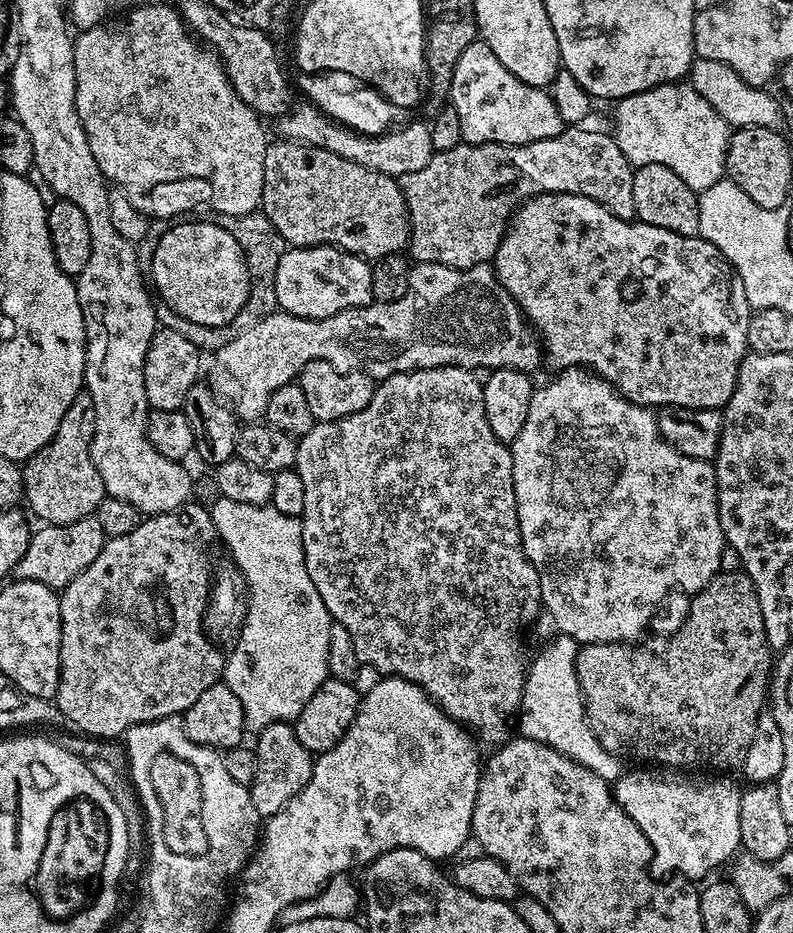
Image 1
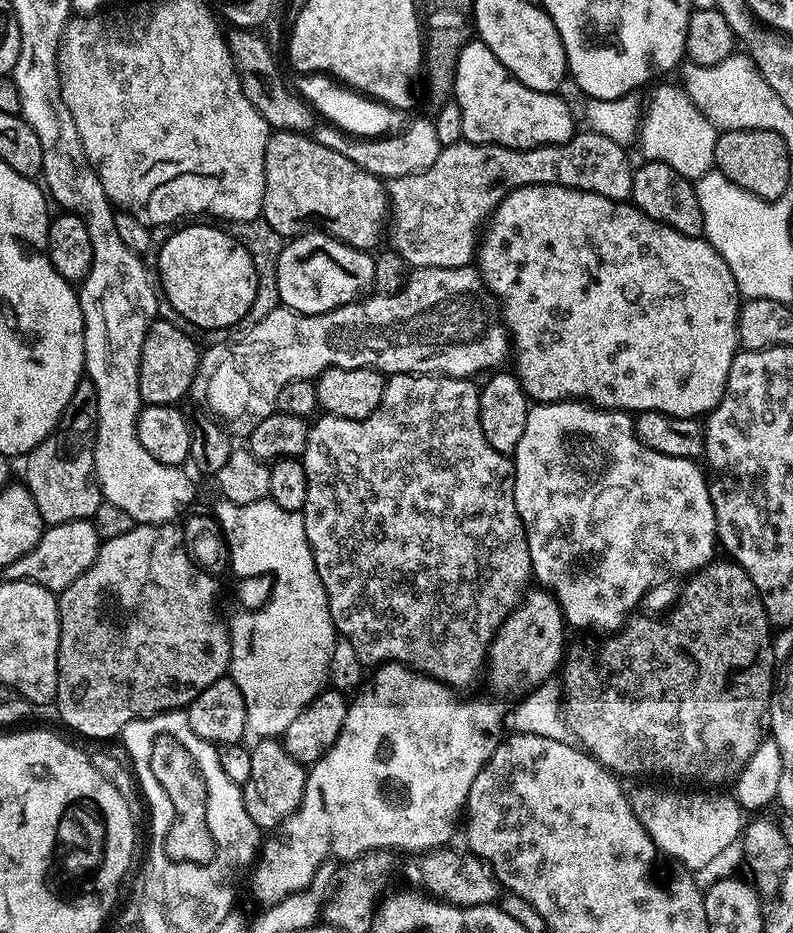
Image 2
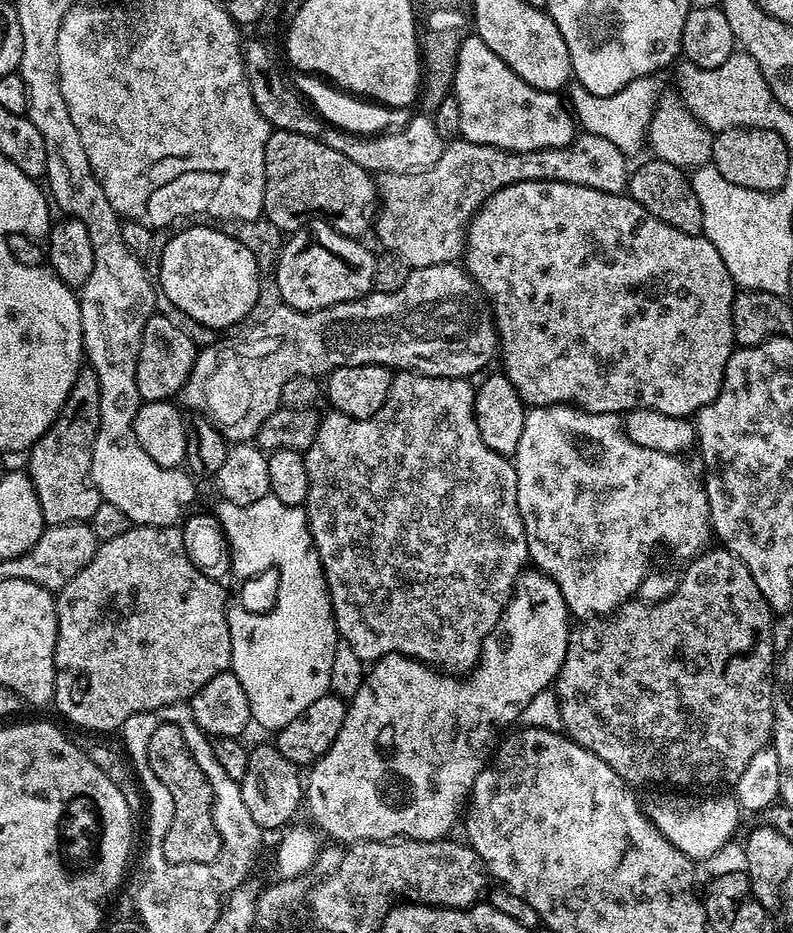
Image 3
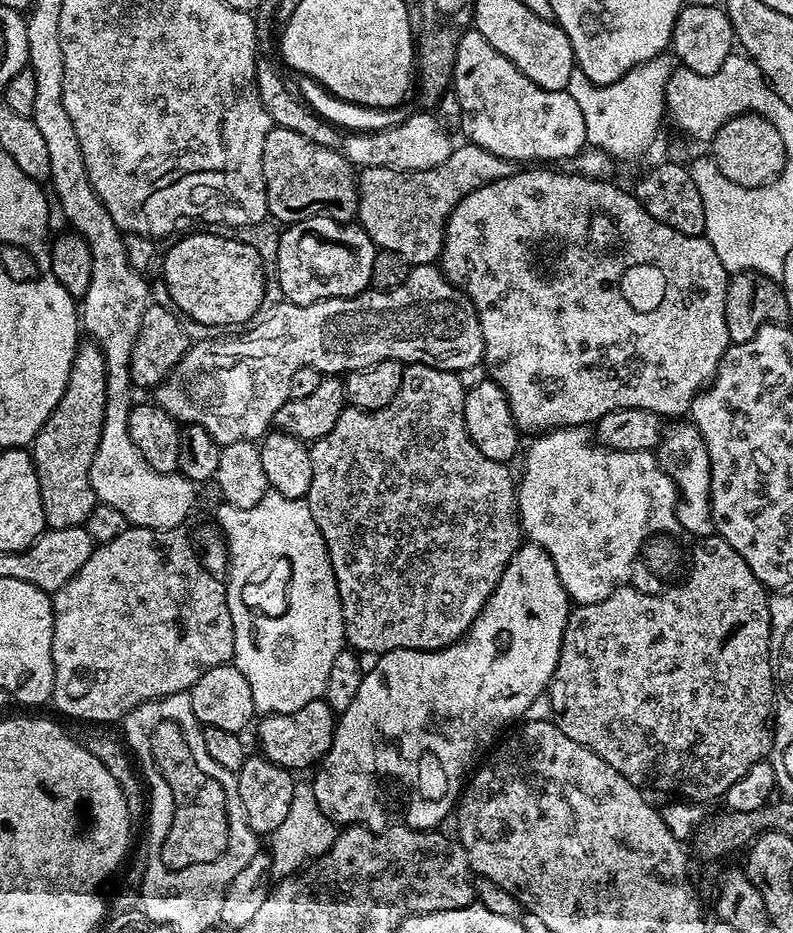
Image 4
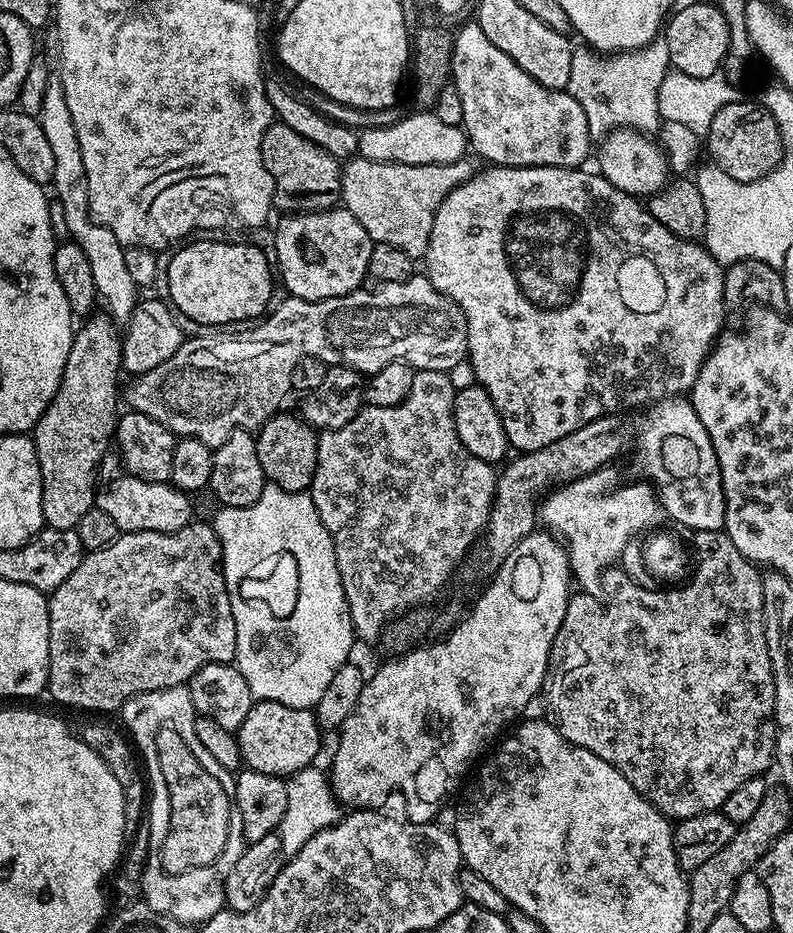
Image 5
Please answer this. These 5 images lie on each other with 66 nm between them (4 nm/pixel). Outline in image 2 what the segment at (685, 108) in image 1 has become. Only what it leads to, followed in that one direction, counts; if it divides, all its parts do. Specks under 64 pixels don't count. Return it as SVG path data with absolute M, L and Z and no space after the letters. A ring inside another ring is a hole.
M653 87L639 119L638 145L644 151L645 161L657 160L676 168L687 180L697 181L713 171L716 162L716 137L718 129L707 120L706 114L696 106L683 87Z

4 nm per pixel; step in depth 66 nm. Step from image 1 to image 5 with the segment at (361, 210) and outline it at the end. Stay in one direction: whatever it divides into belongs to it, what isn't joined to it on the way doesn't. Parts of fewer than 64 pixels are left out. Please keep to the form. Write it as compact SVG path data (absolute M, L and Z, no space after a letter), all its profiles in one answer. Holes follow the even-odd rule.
M279 122L269 124L262 138L262 162L274 182L272 198L281 213L327 212L341 203L341 161L310 142L310 138L302 138L302 134L290 130L290 126Z

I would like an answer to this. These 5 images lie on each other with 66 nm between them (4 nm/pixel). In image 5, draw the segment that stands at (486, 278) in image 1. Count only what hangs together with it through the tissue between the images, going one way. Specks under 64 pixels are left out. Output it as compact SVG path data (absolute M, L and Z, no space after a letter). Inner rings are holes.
M414 274L408 280L382 284L373 289L373 292L357 290L325 300L284 298L260 320L258 328L249 333L229 335L226 340L210 337L185 339L178 346L174 358L162 362L162 366L154 366L154 370L146 370L131 381L127 407L154 418L154 422L162 422L177 438L201 440L214 450L226 442L234 429L256 430L266 423L268 417L283 405L280 403L284 395L292 392L290 370L294 370L294 366L307 356L313 356L326 366L344 364L361 374L382 370L382 366L395 360L406 362L414 370L447 373L467 357L466 318L455 302L428 281L427 275Z

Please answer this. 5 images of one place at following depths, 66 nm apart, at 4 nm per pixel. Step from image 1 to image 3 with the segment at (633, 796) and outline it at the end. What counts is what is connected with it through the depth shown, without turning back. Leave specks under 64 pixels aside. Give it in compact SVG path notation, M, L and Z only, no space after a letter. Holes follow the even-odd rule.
M676 790L661 792L664 792L661 796L643 797L643 810L665 839L693 862L712 857L731 838L742 817L735 797L731 795L681 794Z

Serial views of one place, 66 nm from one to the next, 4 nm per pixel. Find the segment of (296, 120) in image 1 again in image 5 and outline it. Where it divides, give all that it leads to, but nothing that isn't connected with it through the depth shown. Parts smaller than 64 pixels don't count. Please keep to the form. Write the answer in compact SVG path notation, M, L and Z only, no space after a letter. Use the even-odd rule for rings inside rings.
M416 110L413 113L413 116L405 115L396 124L365 127L359 133L359 155L374 162L391 164L452 164L465 159L469 142L463 127L446 126L446 122L440 121L432 110Z

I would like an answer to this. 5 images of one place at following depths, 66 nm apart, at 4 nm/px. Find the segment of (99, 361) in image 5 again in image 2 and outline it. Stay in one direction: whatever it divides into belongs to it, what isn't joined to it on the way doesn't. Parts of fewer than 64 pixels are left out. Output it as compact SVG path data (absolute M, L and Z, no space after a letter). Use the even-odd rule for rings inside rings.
M87 378L80 380L70 402L63 409L64 413L56 423L56 429L47 433L37 443L36 449L22 460L22 483L34 498L34 506L38 506L38 514L42 514L45 525L48 526L75 520L91 520L102 499L94 466L98 418L98 394L94 390L94 382Z

